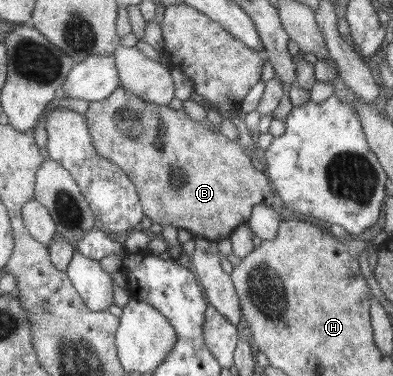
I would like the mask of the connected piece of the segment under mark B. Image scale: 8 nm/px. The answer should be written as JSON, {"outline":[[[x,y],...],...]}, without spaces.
{"outline":[[[118,87],[106,100],[90,102],[89,108],[84,116],[88,123],[89,136],[91,136],[97,153],[99,153],[101,157],[108,159],[111,163],[114,163],[117,167],[120,167],[135,184],[136,192],[142,205],[142,212],[151,219],[152,223],[159,223],[161,226],[173,225],[178,229],[185,229],[185,231],[191,232],[192,235],[197,238],[205,238],[209,241],[218,242],[221,239],[228,238],[231,232],[236,227],[239,227],[239,225],[247,223],[251,217],[254,205],[261,204],[271,206],[274,202],[273,196],[275,192],[273,191],[270,179],[265,172],[257,170],[253,164],[251,164],[251,158],[243,152],[244,147],[235,141],[230,141],[220,132],[214,133],[213,131],[209,131],[200,121],[191,119],[183,108],[175,110],[168,105],[151,103],[150,101],[145,101],[137,97],[137,95],[127,91],[124,87]]]}

